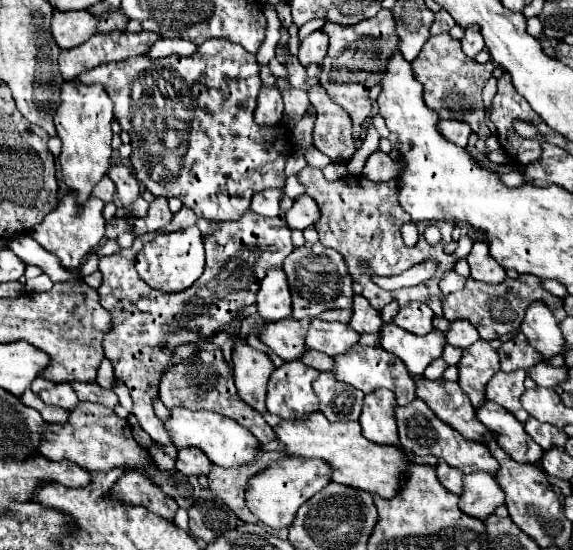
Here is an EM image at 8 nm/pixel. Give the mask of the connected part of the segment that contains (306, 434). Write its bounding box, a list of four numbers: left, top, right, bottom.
[274,411,408,499]

